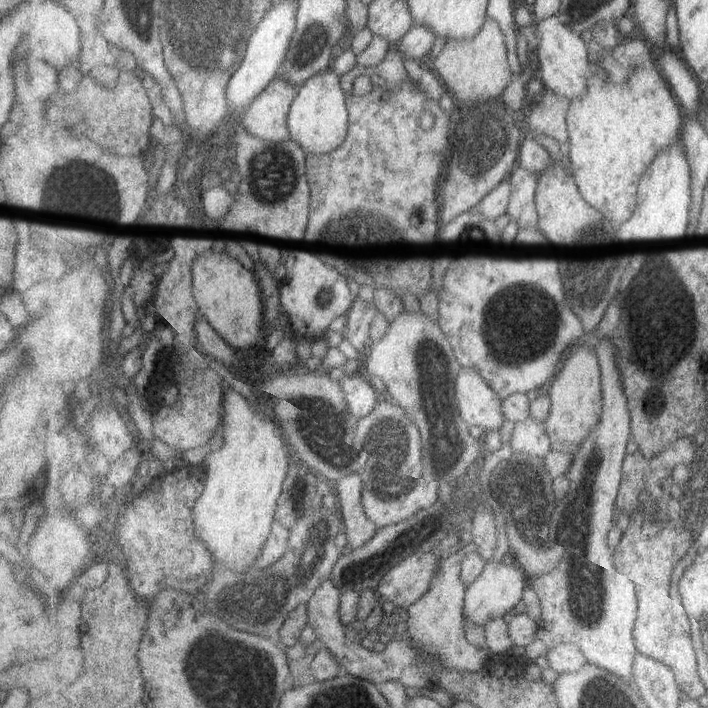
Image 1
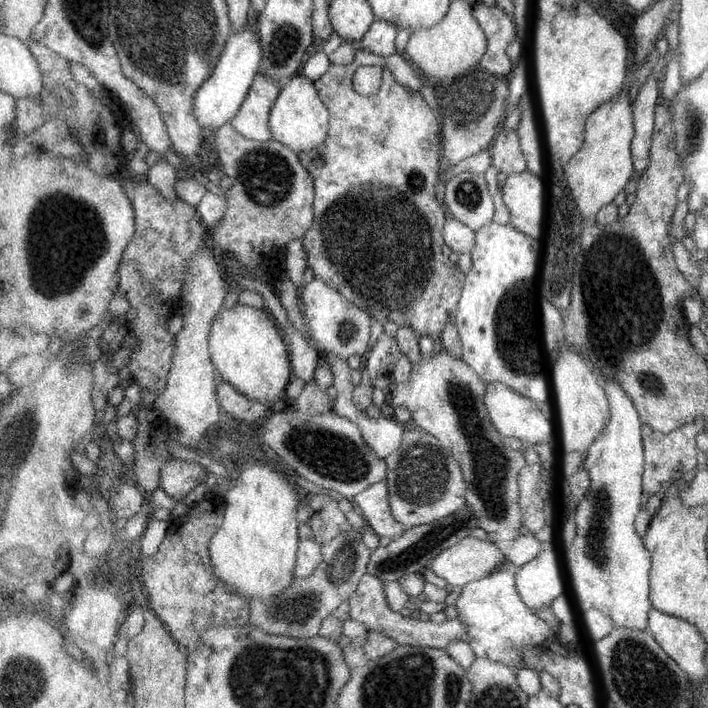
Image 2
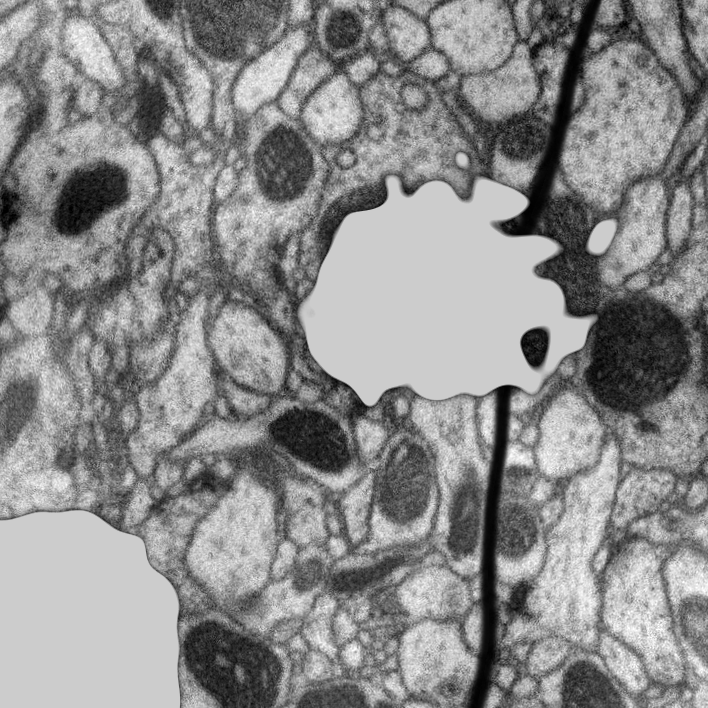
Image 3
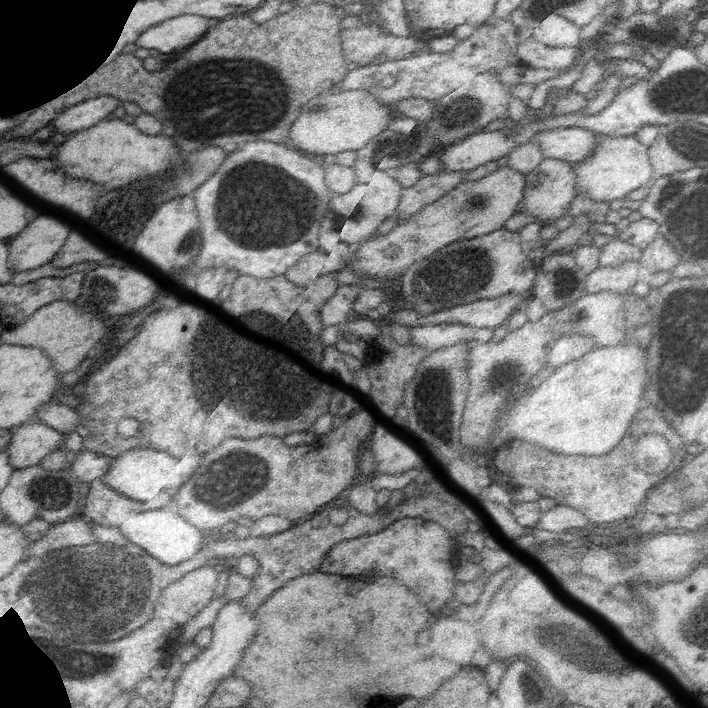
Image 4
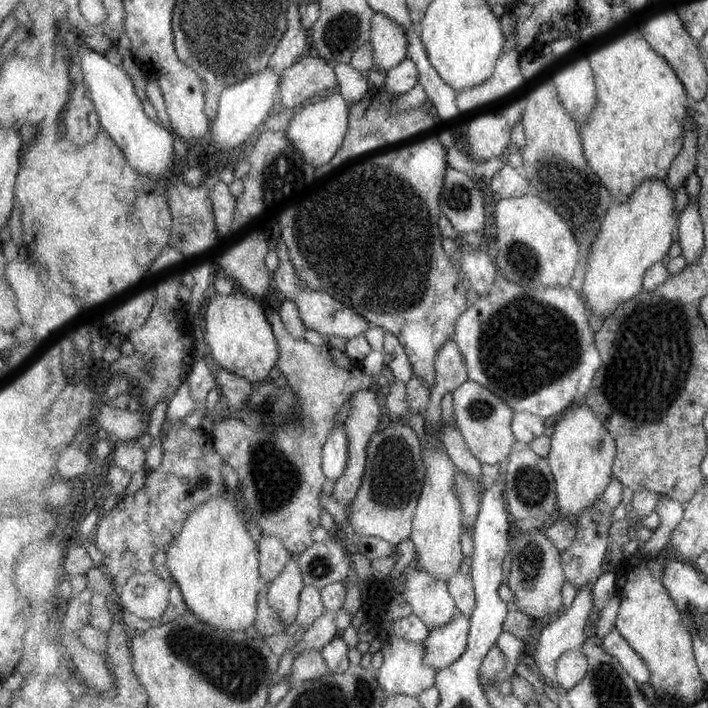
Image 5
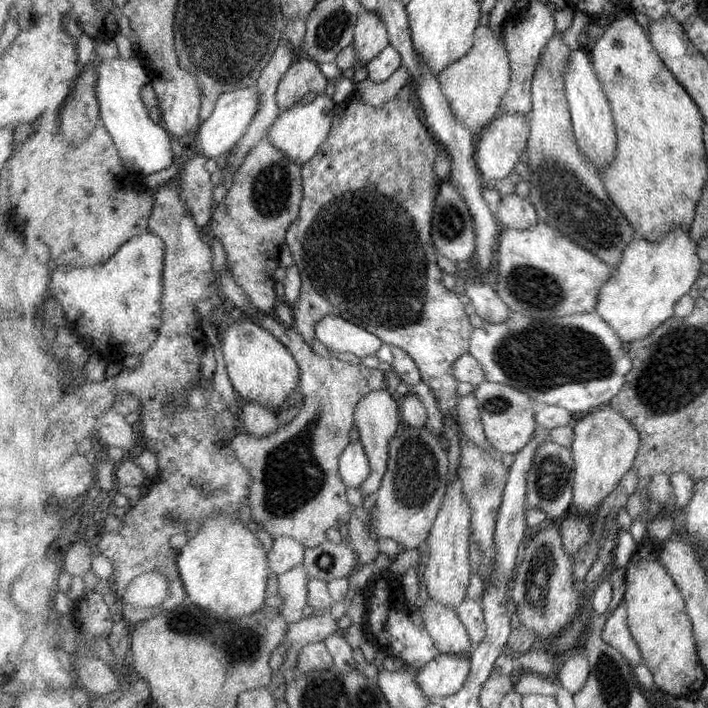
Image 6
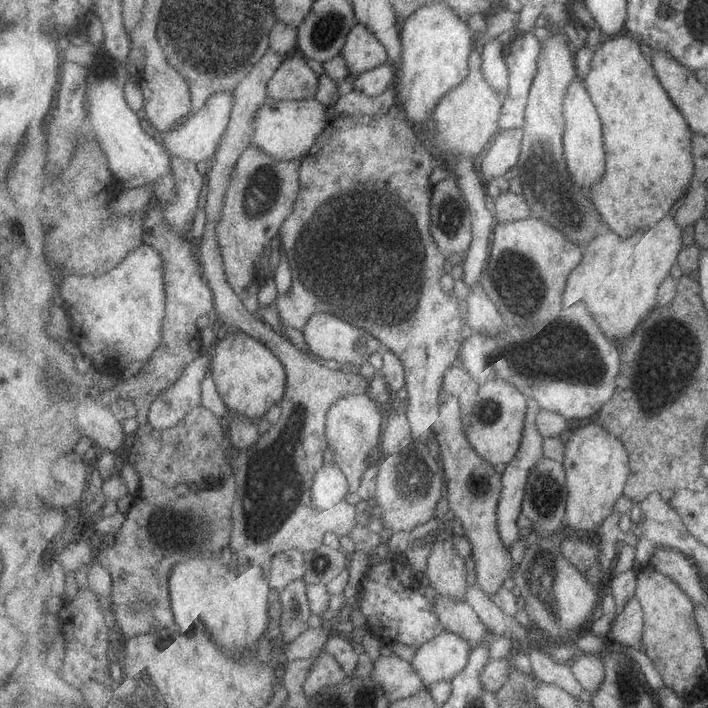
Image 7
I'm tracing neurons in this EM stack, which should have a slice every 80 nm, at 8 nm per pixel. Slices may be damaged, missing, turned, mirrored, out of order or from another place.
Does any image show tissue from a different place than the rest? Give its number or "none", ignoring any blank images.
none

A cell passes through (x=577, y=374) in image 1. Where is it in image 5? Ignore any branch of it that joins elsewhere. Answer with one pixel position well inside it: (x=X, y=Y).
(x=584, y=454)

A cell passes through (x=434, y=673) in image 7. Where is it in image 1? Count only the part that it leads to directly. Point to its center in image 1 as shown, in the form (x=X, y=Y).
(x=501, y=588)

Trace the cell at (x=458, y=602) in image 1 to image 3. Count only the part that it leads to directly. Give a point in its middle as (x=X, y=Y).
(x=438, y=667)

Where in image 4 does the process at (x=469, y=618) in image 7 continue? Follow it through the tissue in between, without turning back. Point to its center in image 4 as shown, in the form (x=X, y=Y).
(x=549, y=190)

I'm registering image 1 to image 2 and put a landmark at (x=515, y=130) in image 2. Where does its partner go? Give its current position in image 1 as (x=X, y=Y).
(x=527, y=180)

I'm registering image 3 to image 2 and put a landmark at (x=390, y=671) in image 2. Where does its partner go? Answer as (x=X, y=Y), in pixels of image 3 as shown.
(x=327, y=700)

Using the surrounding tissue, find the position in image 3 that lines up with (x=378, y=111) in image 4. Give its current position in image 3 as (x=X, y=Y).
(x=565, y=486)

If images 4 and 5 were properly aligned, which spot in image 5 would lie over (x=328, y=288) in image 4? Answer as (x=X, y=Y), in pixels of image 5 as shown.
(x=415, y=350)

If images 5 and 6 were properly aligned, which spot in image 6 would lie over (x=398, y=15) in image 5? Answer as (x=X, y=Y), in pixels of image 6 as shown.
(x=385, y=0)

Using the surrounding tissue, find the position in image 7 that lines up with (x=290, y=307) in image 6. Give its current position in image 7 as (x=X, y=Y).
(x=278, y=309)

